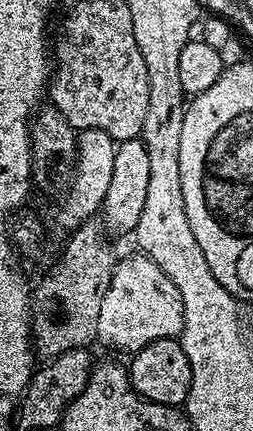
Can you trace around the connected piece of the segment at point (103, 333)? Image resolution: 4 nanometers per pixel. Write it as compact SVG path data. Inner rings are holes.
M142 253L134 254L116 262L96 327L99 345L128 353L136 353L155 340L178 338L183 328L183 301L179 289L152 259Z

